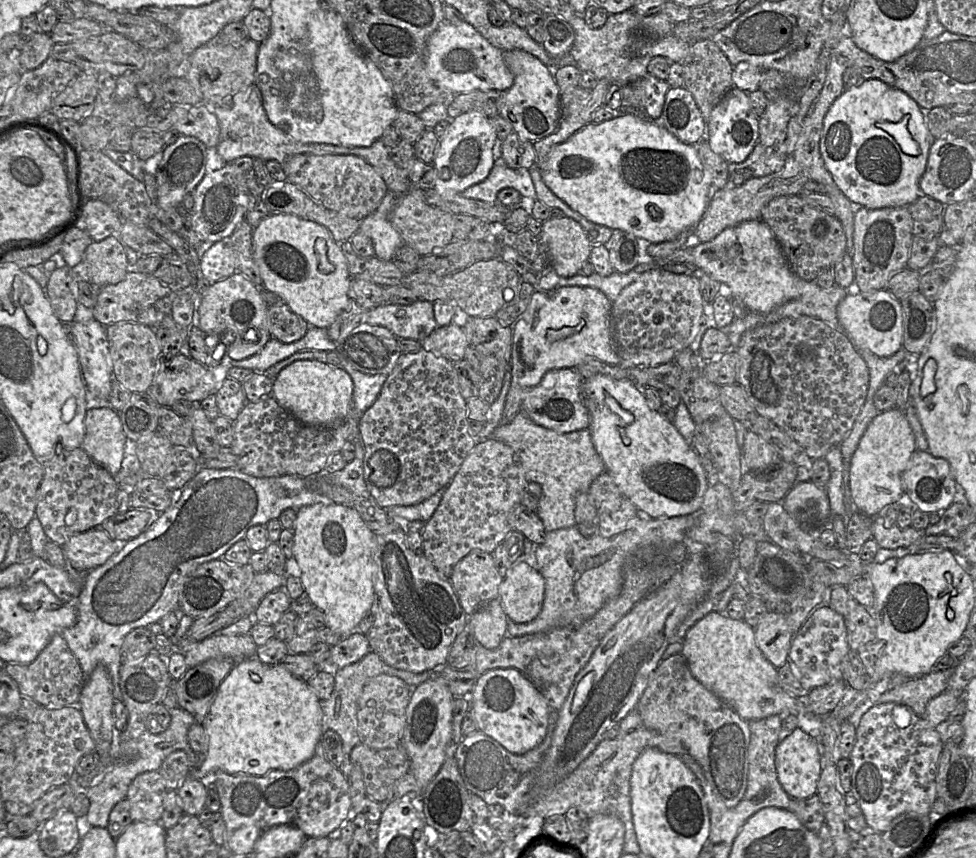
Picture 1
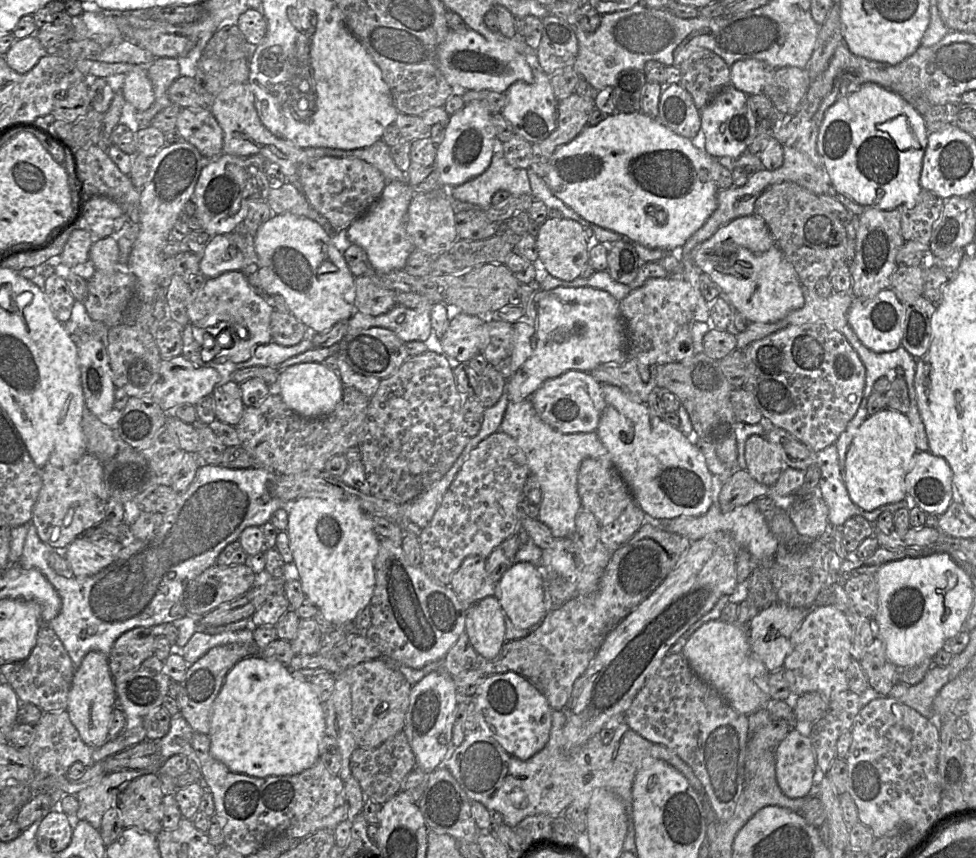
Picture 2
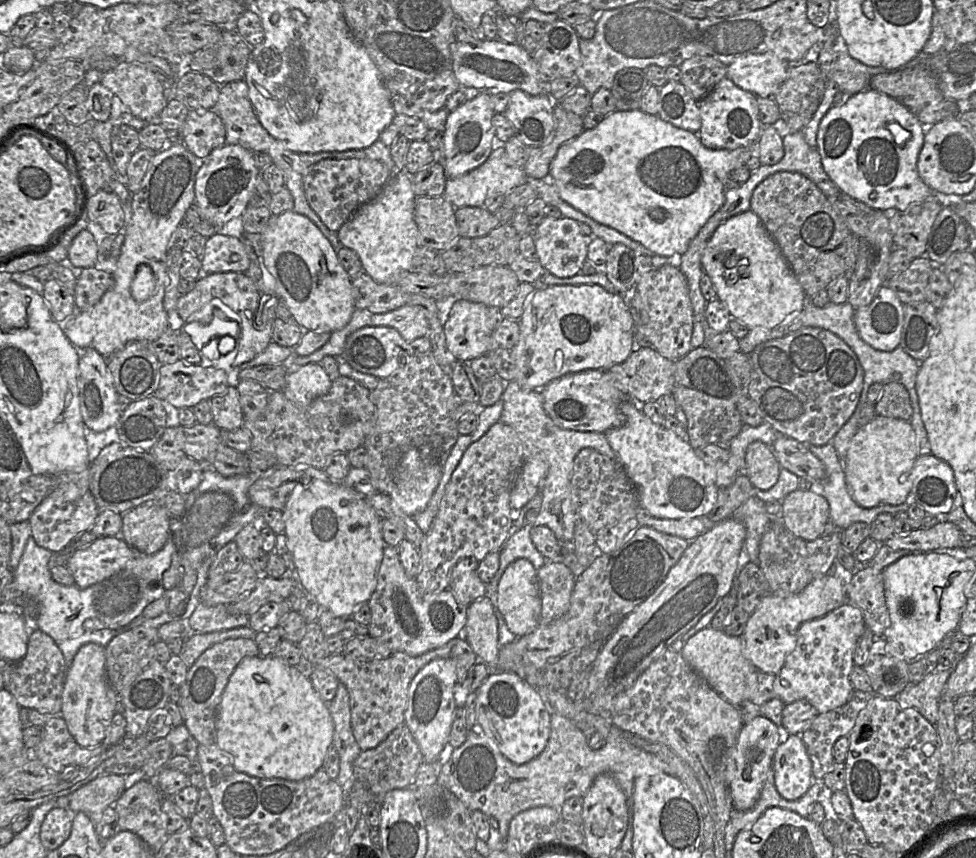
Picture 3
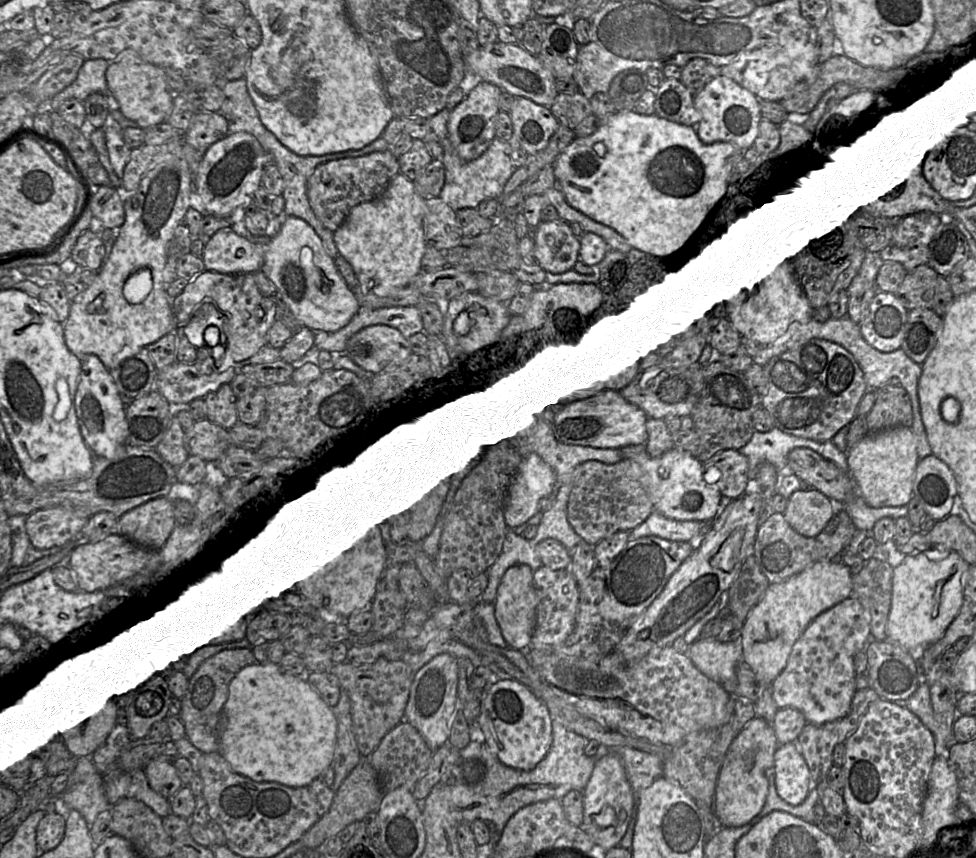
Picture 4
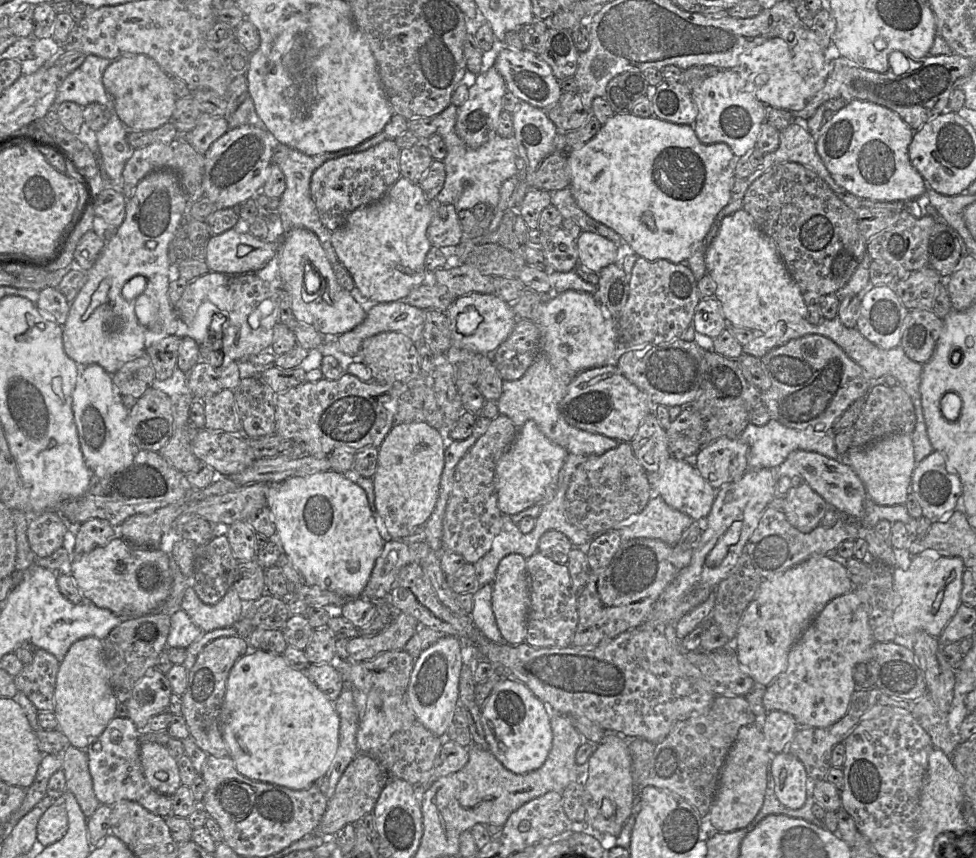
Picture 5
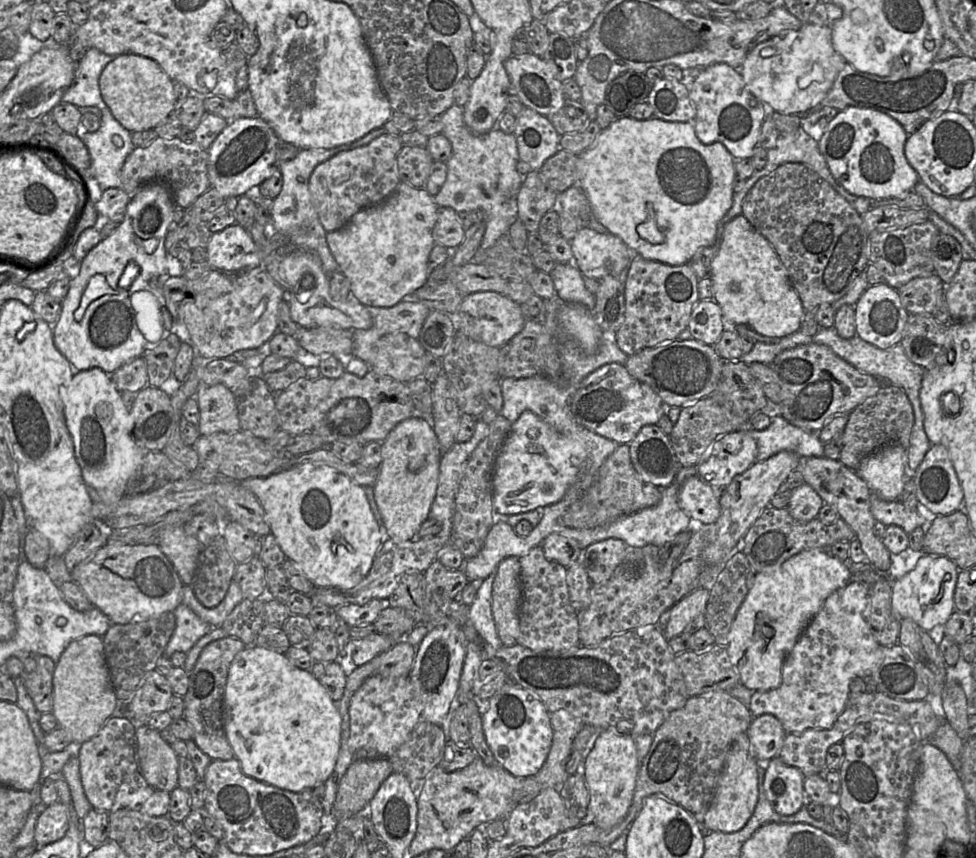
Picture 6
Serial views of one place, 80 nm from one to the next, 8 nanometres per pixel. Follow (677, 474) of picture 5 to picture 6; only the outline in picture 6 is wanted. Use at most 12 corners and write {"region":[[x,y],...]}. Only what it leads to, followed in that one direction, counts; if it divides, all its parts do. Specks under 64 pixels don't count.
{"region":[[698,475],[680,486],[680,507],[704,525],[720,514],[719,492]]}

